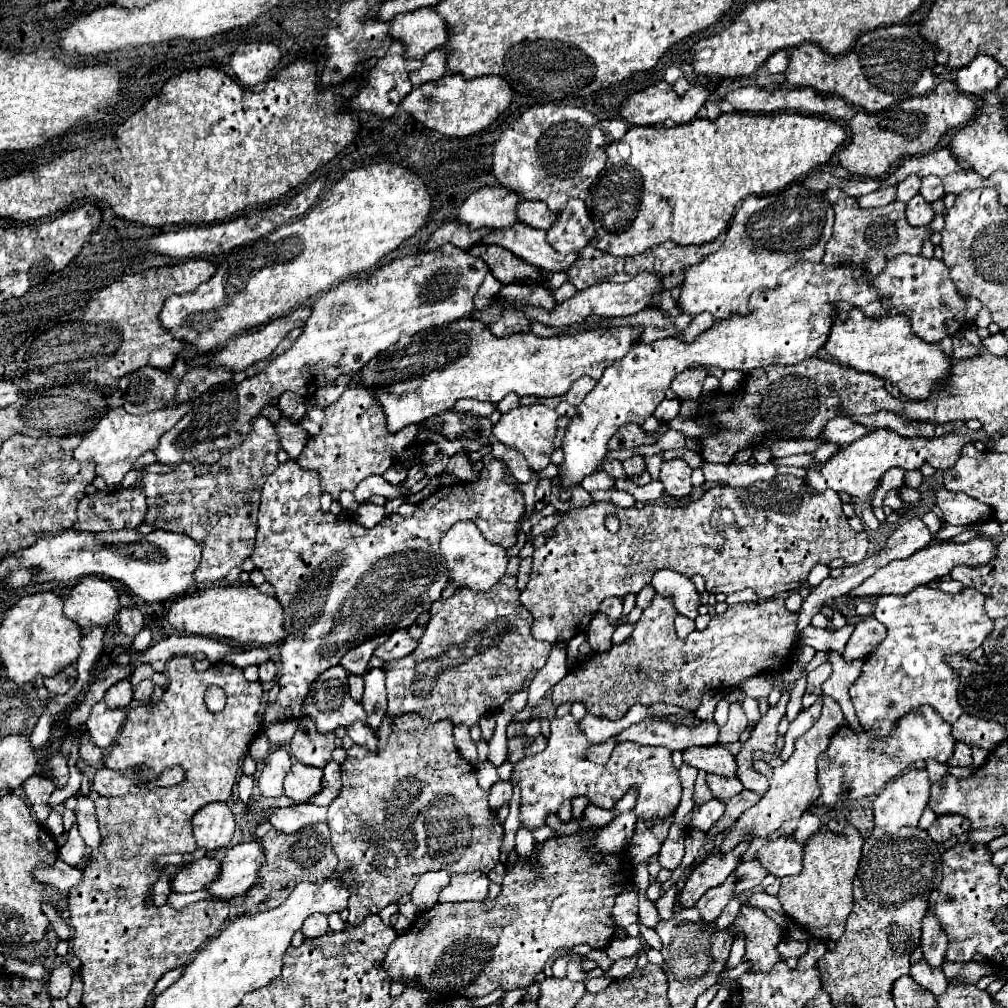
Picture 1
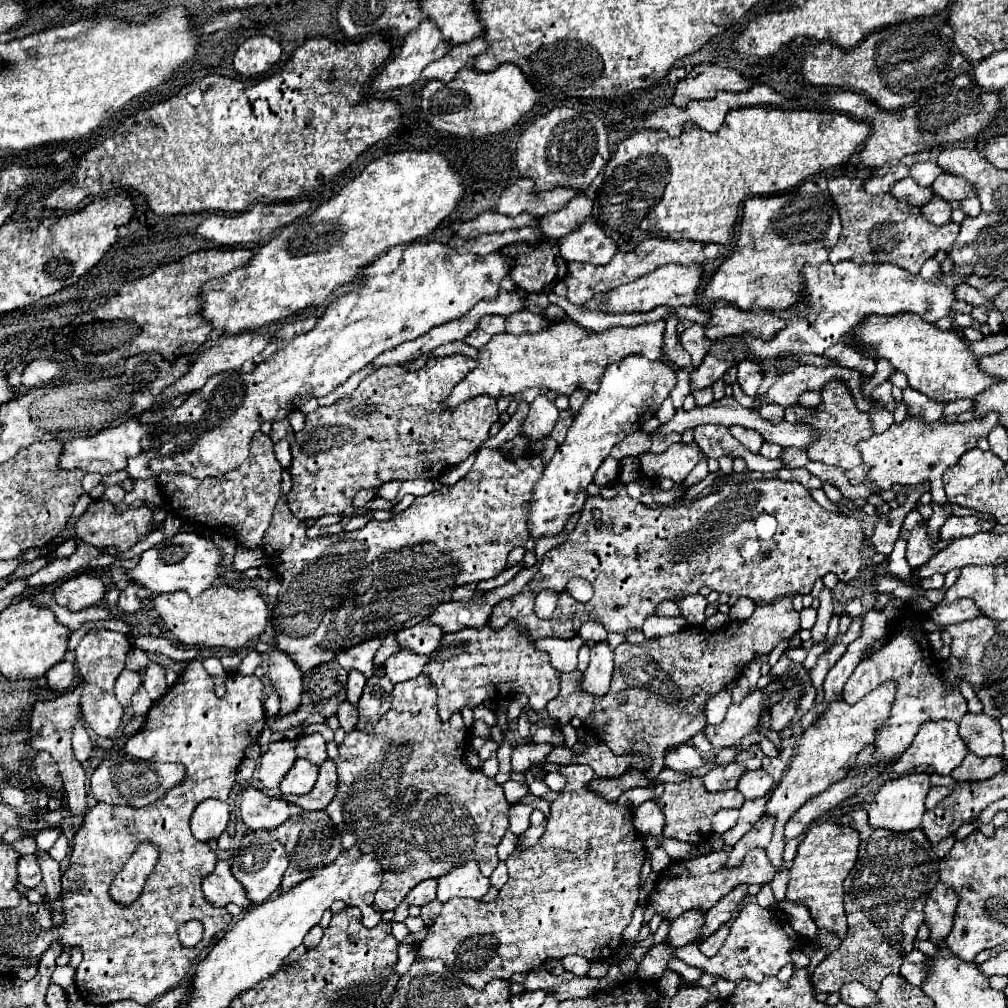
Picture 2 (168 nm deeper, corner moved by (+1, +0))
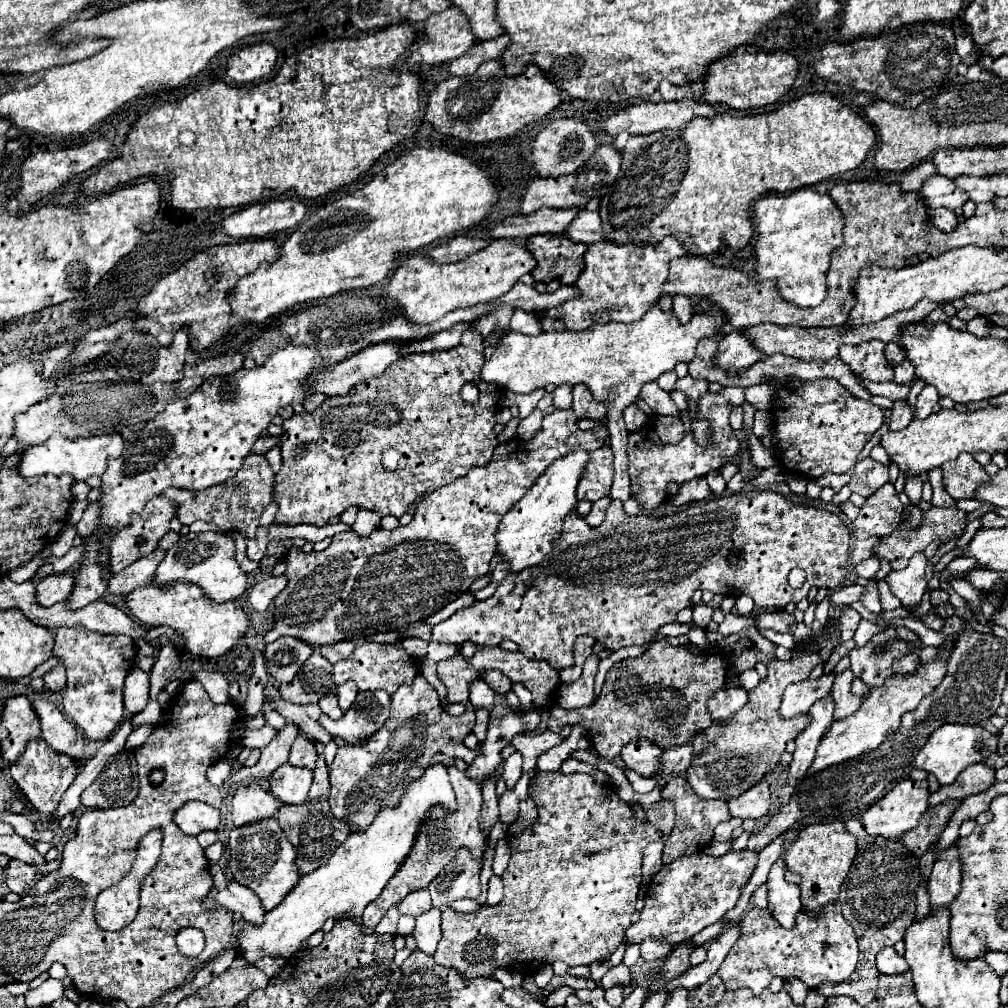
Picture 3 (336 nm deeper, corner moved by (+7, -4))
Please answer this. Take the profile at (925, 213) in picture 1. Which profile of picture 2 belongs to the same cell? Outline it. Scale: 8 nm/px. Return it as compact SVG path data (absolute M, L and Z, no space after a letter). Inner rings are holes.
M934 196L934 200L930 204L924 204L922 208L922 216L926 216L926 220L930 220L936 226L944 226L950 222L952 216L952 208L946 200L942 200L940 196Z

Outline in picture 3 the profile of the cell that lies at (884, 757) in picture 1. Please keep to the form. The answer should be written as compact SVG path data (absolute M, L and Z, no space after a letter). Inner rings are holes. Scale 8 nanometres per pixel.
M944 724L940 726L936 732L932 732L932 736L928 738L928 742L924 744L924 750L918 752L918 756L914 758L914 768L922 768L930 774L934 774L938 778L940 784L952 784L956 780L956 776L968 766L968 764L976 764L982 762L986 756L990 756L992 752L996 752L998 748L998 740L992 732L988 732L982 726L972 726L972 724Z

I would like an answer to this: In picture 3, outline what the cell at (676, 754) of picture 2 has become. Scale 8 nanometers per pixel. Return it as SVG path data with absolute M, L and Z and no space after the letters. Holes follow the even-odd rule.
M632 740L622 748L620 758L624 760L626 768L638 772L640 776L656 776L662 752L664 750L650 740Z

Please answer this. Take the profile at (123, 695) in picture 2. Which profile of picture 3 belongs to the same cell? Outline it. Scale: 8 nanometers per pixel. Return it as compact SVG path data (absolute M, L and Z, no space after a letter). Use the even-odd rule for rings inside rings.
M132 668L124 682L124 708L128 714L138 714L148 704L148 674Z

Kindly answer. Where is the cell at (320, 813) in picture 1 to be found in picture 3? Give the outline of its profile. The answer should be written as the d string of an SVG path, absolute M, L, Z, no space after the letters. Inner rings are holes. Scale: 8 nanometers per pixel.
M240 784L238 790L232 796L232 820L234 820L234 826L244 826L244 824L264 820L264 818L274 818L276 812L284 804L284 802L276 800L276 796L272 796L272 792L264 792L258 784L252 784L252 786L256 786L256 790L250 790L250 786L246 790Z

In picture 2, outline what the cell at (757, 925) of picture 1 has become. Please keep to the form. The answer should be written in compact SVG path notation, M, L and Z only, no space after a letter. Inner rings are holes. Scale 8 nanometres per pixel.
M746 904L746 906L740 908L738 916L734 918L734 922L730 926L730 934L728 934L724 946L720 948L720 952L714 958L704 956L695 943L688 943L680 948L672 948L672 946L666 944L665 940L663 944L674 950L676 956L684 963L704 970L708 974L722 976L724 980L730 980L730 982L740 982L744 978L752 980L752 982L762 982L768 976L776 976L778 970L784 964L790 964L792 962L790 954L794 950L812 954L812 950L816 946L820 946L828 956L828 954L832 954L834 950L840 948L840 942L842 940L838 938L836 932L826 932L826 930L818 930L814 940L804 940L798 932L792 930L792 926L790 926L790 922L786 918L780 920L780 916L776 916L776 912L766 910L766 908L758 906L758 904Z

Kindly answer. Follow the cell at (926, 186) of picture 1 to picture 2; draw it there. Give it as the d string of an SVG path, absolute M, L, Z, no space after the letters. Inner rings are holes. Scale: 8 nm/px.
M942 174L942 176L938 176L938 180L932 184L932 188L934 188L934 192L938 196L942 196L948 202L978 196L972 182L968 182L966 178L954 176L954 174Z

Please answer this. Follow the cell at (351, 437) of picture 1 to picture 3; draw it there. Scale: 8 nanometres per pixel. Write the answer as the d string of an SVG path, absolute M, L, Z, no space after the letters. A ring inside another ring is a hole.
M468 330L456 348L408 354L382 376L354 386L346 396L332 396L312 414L294 414L284 420L284 434L280 436L282 470L276 474L274 486L274 500L280 506L276 524L326 526L330 518L340 516L348 506L370 508L380 516L392 514L400 518L420 492L438 490L464 476L468 468L490 462L492 450L498 446L492 428L502 390L480 382L482 362L484 338L476 330ZM466 382L478 382L480 402L476 406L460 398L460 388Z

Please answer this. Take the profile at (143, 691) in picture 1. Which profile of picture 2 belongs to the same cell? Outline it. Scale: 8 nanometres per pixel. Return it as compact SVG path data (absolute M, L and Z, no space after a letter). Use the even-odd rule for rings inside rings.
M152 662L150 668L144 674L144 688L150 694L152 702L160 700L168 690L168 686L166 686L166 666Z

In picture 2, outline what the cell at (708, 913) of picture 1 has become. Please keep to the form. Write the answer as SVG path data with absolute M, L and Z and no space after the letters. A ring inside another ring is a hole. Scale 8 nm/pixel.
M684 912L682 916L678 916L678 920L670 924L666 944L670 944L672 948L680 948L694 940L694 936L698 936L698 924L702 922L702 914L704 912Z

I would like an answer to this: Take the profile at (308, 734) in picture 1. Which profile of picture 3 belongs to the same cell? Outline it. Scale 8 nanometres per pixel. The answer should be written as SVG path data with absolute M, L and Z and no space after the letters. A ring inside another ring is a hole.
M298 736L292 744L292 752L290 752L290 764L292 766L304 766L304 768L314 768L318 754L312 742L308 742L304 736Z

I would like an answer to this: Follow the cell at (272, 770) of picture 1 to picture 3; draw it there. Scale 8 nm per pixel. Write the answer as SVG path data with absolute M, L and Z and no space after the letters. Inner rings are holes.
M288 722L280 732L278 732L278 738L272 740L266 748L262 748L262 756L258 760L258 764L254 764L251 767L242 767L240 770L234 772L229 782L238 784L241 779L248 778L248 776L254 776L254 778L270 778L270 774L280 768L282 764L288 762L288 754L290 754L290 746L292 742L296 740L298 736L298 728L296 724Z

